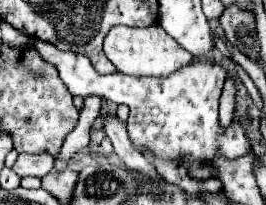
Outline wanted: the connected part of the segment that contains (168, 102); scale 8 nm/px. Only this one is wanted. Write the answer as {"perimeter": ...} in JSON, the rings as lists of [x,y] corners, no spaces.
{"perimeter":[[[32,40],[28,46],[34,46],[34,50],[38,50],[38,54],[58,70],[72,96],[86,98],[90,94],[100,94],[110,102],[126,104],[130,108],[128,136],[138,150],[148,148],[162,158],[180,158],[182,154],[190,154],[196,160],[208,160],[216,152],[226,158],[238,158],[250,152],[250,142],[240,124],[230,124],[226,130],[218,124],[218,100],[226,80],[226,72],[220,66],[194,62],[176,70],[168,78],[136,78],[124,74],[100,76],[84,54],[64,52],[42,40]]]}

